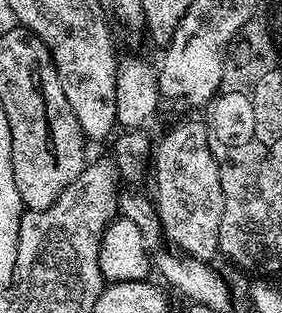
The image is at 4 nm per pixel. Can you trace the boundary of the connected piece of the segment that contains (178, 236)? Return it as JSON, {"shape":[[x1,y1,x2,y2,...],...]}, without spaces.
{"shape":[[187,119,177,124,156,147,154,144,153,159,154,155,153,199,162,232,182,254,204,261,214,260,219,255,219,230,225,201,221,193,221,173,211,152,211,132,206,122]]}

